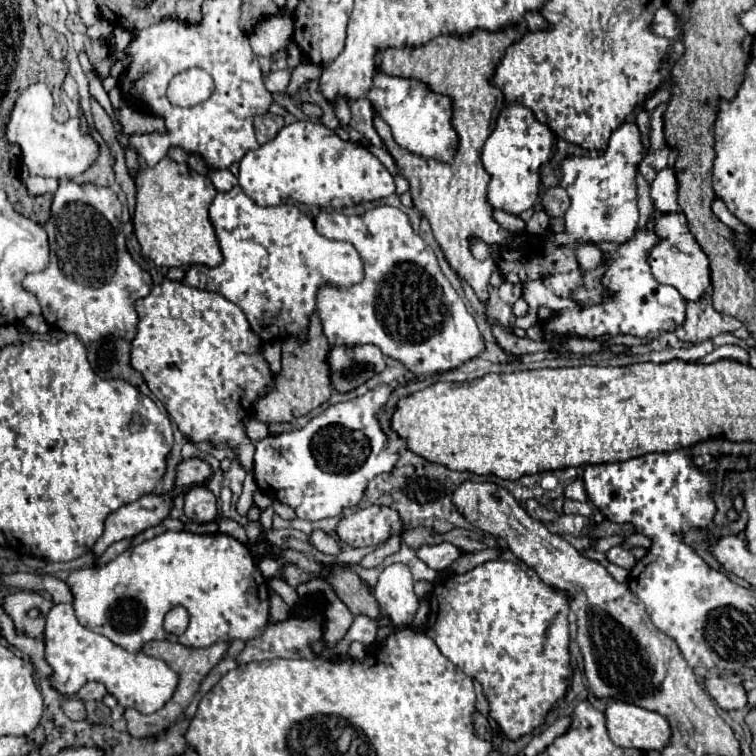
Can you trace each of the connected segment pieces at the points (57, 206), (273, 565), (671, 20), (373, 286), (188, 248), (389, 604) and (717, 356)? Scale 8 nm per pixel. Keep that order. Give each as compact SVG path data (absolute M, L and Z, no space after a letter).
M61 181L45 231L49 233L51 263L45 271L23 279L25 291L37 297L45 321L77 335L83 345L105 335L133 341L139 323L135 301L149 295L153 281L127 253L117 195L109 187Z
M263 559L259 561L259 569L263 573L263 577L277 577L279 575L279 563L275 559Z
M661 7L655 11L655 19L651 23L651 31L655 35L667 37L667 39L677 39L679 37L679 29L677 29L677 17L669 7Z
M383 205L369 209L365 215L359 217L325 211L317 215L315 229L327 239L343 239L355 245L365 265L363 283L353 285L349 289L337 289L327 285L321 287L317 295L317 313L323 321L323 331L331 345L377 345L381 353L401 361L409 371L417 375L417 379L437 375L439 371L443 373L455 369L461 363L477 357L485 349L475 319L467 313L465 303L441 273L433 249L413 231L409 217L401 209Z
M137 157L139 171L133 175L137 187L137 205L133 227L141 253L159 267L215 267L223 261L223 253L209 219L209 205L217 191L207 175L193 171L187 163L175 163L165 157L155 167L149 167L143 157Z
M393 563L385 567L373 589L373 595L379 607L385 609L385 613L391 613L393 625L411 625L419 609L419 599L413 591L411 571L405 563Z
M723 345L723 347L715 347L709 355L705 355L703 359L699 359L697 363L715 363L721 359L729 359L729 361L739 361L739 363L747 363L749 355L745 349L737 347L737 345Z

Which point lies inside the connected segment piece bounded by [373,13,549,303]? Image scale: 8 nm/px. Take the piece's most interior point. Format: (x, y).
(452, 196)

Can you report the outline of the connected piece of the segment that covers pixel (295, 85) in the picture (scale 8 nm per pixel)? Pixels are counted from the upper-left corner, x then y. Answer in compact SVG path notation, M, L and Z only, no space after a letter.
M312 63L309 64L299 64L293 71L291 71L291 83L287 87L287 93L293 93L297 91L305 81L311 81L319 79L321 75L321 69Z

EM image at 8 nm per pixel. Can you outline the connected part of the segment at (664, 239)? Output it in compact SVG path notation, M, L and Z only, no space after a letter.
M655 213L655 229L661 241L653 247L649 255L649 263L653 269L653 277L663 283L675 287L683 299L687 301L697 301L703 297L707 287L711 285L711 273L709 273L709 259L691 235L685 215L683 213Z

